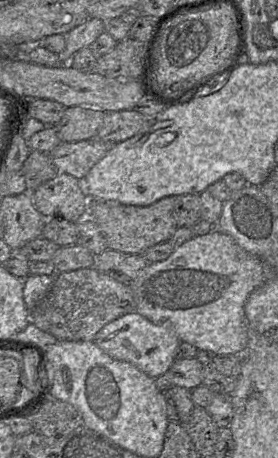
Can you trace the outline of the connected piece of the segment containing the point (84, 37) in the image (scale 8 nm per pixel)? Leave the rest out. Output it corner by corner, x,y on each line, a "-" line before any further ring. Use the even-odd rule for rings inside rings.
88,18
65,35
65,48
58,53
60,62
69,63
72,56
84,47
90,46
104,32
104,21
99,18

